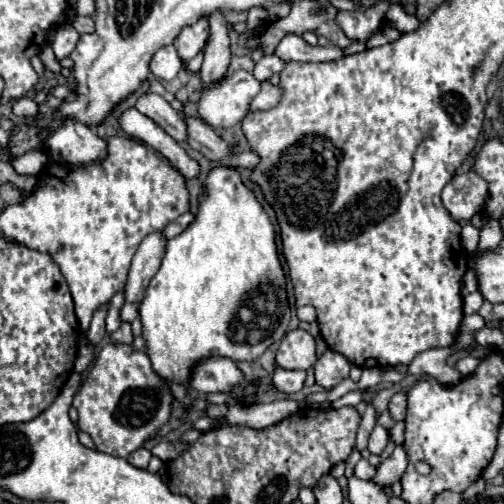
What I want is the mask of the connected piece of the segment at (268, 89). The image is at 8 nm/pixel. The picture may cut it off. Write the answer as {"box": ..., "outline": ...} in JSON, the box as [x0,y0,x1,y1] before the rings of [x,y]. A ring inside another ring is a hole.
{"box":[250,82,282,110],"outline":[[[264,82],[264,86],[262,86],[262,92],[258,94],[258,98],[254,98],[254,100],[252,100],[250,108],[252,108],[252,110],[254,110],[256,106],[258,106],[260,110],[266,110],[266,108],[272,108],[274,104],[278,104],[280,96],[282,96],[282,90],[280,90],[278,86],[272,86],[272,84]]]}

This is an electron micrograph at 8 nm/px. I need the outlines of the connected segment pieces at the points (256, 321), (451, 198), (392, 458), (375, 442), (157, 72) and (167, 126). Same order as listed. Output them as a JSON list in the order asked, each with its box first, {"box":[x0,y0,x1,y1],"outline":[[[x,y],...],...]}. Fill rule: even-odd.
[{"box":[140,168,290,418],"outline":[[[216,168],[210,172],[208,180],[206,180],[206,198],[202,198],[200,202],[200,210],[196,214],[196,220],[176,238],[168,240],[168,248],[166,248],[166,256],[162,260],[160,270],[156,272],[156,276],[150,280],[148,290],[144,292],[144,298],[140,302],[140,320],[142,320],[142,338],[146,342],[146,354],[152,362],[154,372],[168,382],[168,388],[172,392],[172,408],[182,412],[182,418],[188,416],[188,412],[192,410],[192,402],[194,396],[190,394],[190,376],[192,376],[192,368],[196,368],[196,364],[200,364],[200,360],[206,358],[216,358],[216,356],[226,356],[235,362],[256,360],[258,356],[262,356],[266,352],[266,348],[270,348],[274,342],[282,340],[282,336],[288,330],[288,322],[290,322],[290,308],[288,308],[288,298],[286,298],[286,278],[284,278],[284,270],[276,252],[276,242],[274,242],[274,226],[268,220],[268,214],[264,212],[264,208],[260,206],[260,202],[256,200],[256,196],[242,184],[240,174],[232,168]]]},{"box":[442,172,488,220],"outline":[[[476,172],[456,174],[442,192],[442,204],[452,216],[452,220],[472,220],[484,208],[488,198],[488,186]]]},{"box":[372,446,408,488],"outline":[[[396,446],[394,452],[376,468],[376,476],[372,478],[374,484],[378,484],[380,488],[384,486],[390,486],[394,482],[398,482],[404,474],[408,466],[408,460],[406,460],[406,452],[402,446]]]},{"box":[368,426,388,454],"outline":[[[376,426],[374,432],[372,432],[372,436],[370,436],[368,450],[370,450],[372,454],[382,454],[384,448],[386,448],[386,444],[388,444],[388,432],[386,432],[386,428]]]},{"box":[150,46,182,80],"outline":[[[164,46],[160,48],[152,60],[150,60],[150,72],[158,78],[158,80],[172,80],[176,78],[178,70],[182,66],[180,56],[176,54],[174,46]]]},{"box":[136,94,186,142],"outline":[[[146,94],[136,102],[136,110],[156,120],[164,132],[168,132],[176,142],[186,142],[186,124],[184,118],[158,94]]]}]

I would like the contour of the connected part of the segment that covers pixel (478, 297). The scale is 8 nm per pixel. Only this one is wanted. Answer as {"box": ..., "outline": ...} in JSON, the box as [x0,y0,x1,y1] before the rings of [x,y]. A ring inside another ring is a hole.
{"box":[463,291,484,315],"outline":[[[479,291],[467,295],[463,298],[463,312],[464,315],[476,313],[476,311],[483,304],[484,298]]]}

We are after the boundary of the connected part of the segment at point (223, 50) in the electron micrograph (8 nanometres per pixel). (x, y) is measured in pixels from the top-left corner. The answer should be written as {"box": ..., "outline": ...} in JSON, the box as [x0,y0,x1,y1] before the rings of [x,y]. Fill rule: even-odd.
{"box":[200,12,230,84],"outline":[[[222,12],[210,16],[210,40],[204,50],[204,62],[200,68],[202,84],[218,84],[228,74],[230,66],[230,40],[228,40],[228,22]]]}

